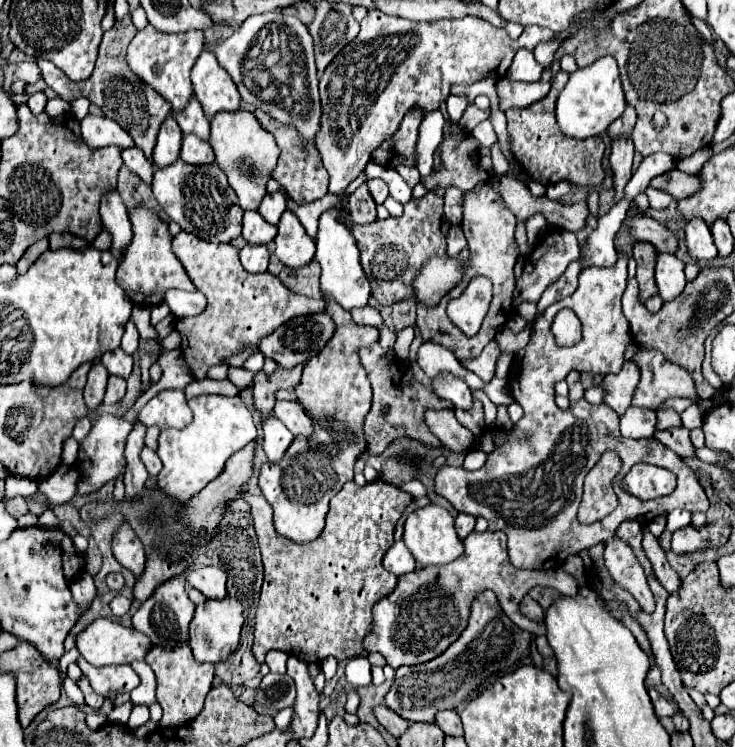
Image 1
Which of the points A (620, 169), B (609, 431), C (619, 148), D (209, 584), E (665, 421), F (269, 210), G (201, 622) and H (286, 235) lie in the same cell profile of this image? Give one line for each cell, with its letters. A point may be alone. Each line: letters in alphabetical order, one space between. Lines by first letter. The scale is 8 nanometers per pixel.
A C
B
D
E
F
G
H

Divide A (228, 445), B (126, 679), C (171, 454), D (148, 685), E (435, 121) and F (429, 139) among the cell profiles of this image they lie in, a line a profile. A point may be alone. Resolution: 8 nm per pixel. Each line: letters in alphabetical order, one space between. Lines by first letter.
A C
B
D
E F

